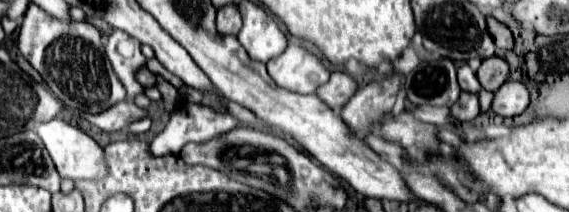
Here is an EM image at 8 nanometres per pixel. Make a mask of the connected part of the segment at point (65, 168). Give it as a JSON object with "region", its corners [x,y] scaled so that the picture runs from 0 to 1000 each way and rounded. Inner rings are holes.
{"region":[[[90,566],[79,575],[65,604],[69,651],[76,660],[83,717],[90,726],[100,811],[107,821],[107,840],[125,840],[125,849],[167,849],[167,840],[181,840],[185,830],[185,745],[181,745],[181,698],[160,651],[153,642],[146,613],[125,594],[114,566]]]}

